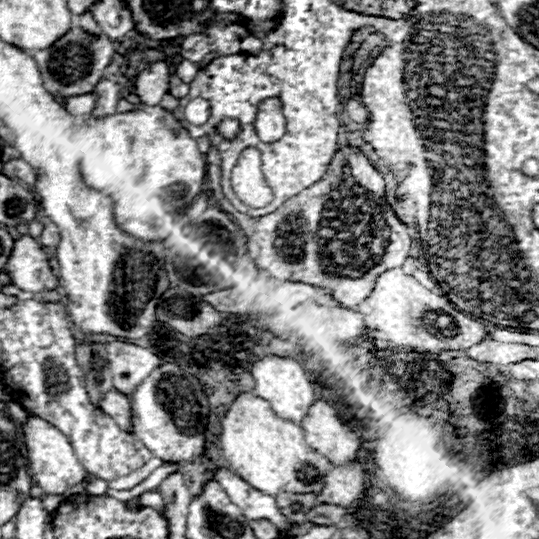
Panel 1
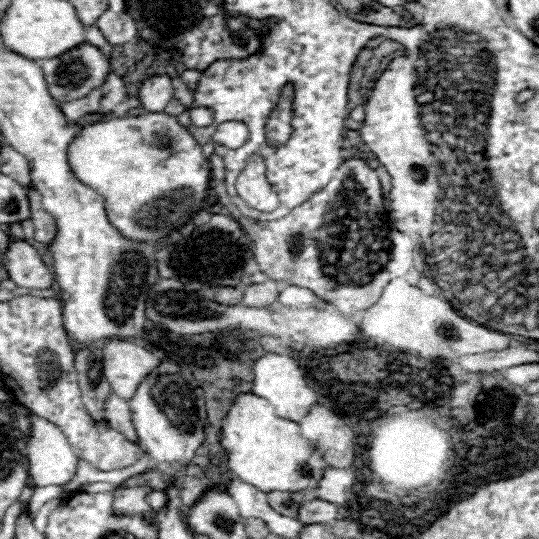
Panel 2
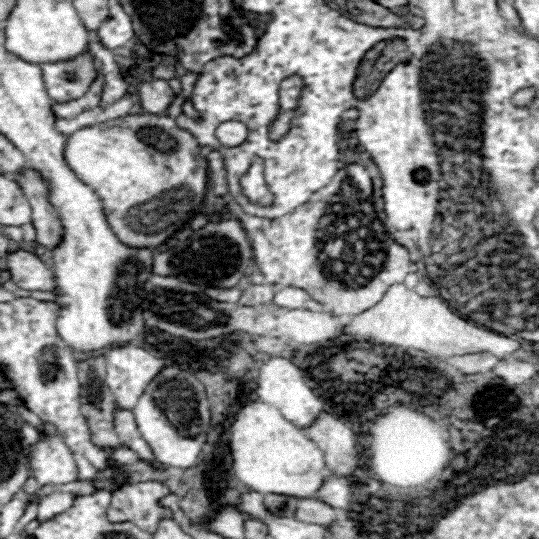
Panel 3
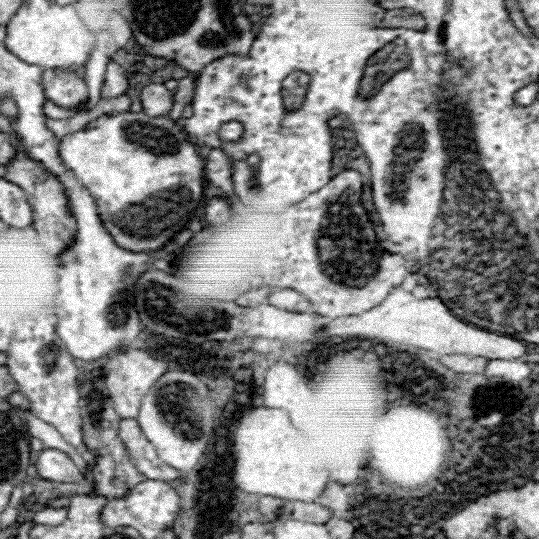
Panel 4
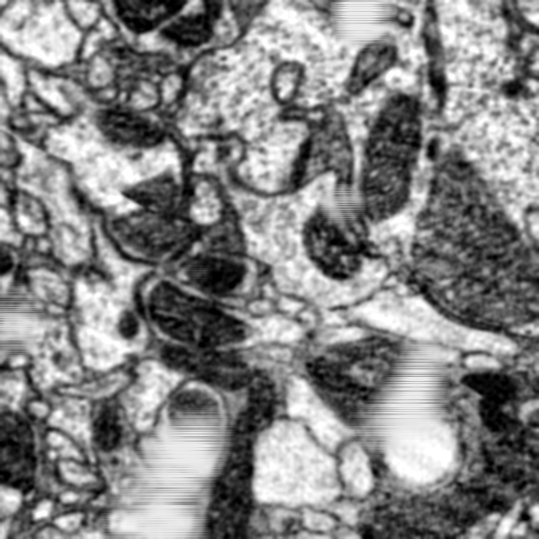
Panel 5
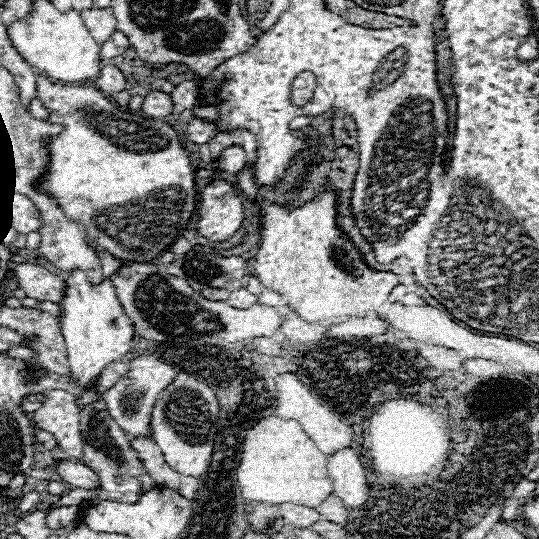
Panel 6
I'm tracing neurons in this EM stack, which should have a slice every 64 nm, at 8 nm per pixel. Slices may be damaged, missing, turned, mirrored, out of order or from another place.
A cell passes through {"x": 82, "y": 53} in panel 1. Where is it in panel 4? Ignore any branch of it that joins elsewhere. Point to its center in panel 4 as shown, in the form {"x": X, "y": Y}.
{"x": 67, "y": 89}

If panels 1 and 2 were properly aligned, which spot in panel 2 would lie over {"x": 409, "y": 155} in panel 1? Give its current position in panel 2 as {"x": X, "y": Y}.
{"x": 415, "y": 160}

